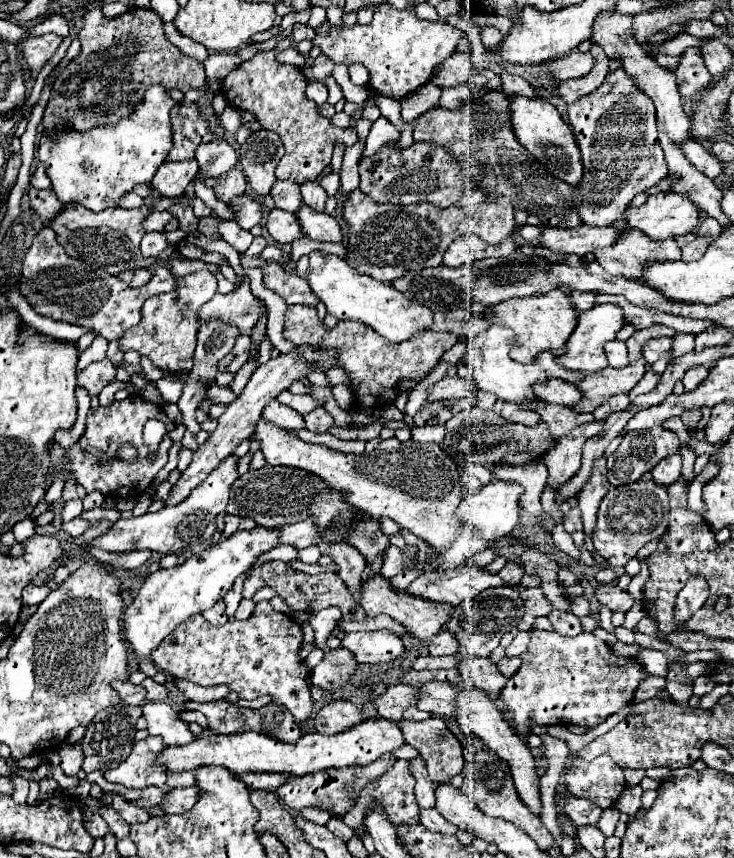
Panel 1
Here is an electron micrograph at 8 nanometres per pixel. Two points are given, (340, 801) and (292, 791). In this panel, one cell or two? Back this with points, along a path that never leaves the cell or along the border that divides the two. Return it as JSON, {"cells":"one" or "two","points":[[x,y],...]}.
{"cells":"one","points":[[315,800]]}

